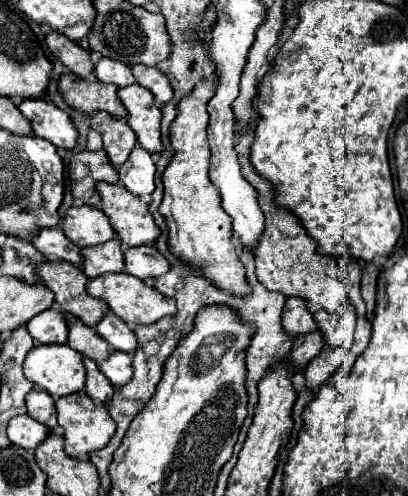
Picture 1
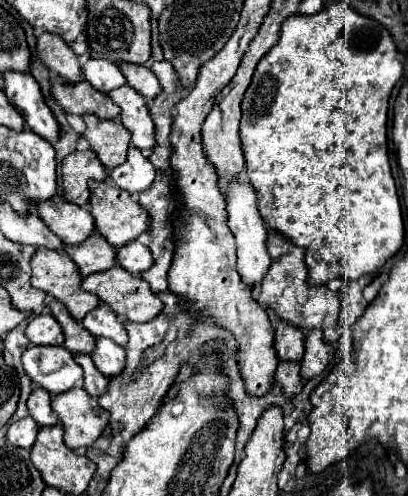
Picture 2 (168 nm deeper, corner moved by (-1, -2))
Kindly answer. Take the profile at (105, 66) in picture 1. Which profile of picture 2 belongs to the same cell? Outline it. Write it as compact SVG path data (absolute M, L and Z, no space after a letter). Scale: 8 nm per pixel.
M89 59L83 65L83 75L95 89L99 89L103 93L109 93L117 87L123 87L117 83L127 83L123 73L119 71L119 65L107 61L107 59Z

